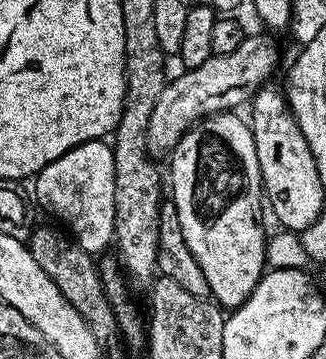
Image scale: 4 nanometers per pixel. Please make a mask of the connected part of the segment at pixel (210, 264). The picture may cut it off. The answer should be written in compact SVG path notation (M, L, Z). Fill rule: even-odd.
M234 111L216 112L214 116L200 119L194 128L183 135L181 142L177 142L169 160L169 196L176 204L185 243L205 274L214 303L227 310L240 308L253 294L267 264L268 237L263 236L263 228L259 225L259 203L262 205L265 200L263 179L250 123Z

